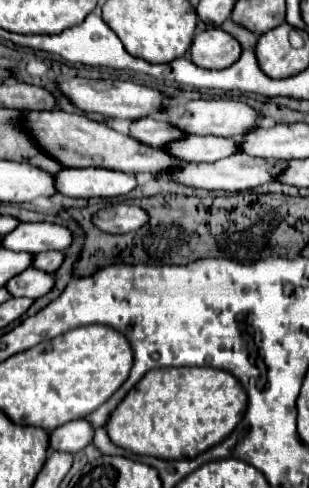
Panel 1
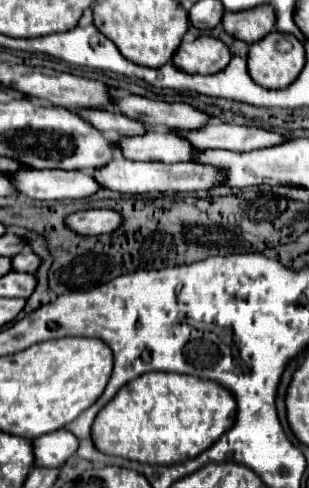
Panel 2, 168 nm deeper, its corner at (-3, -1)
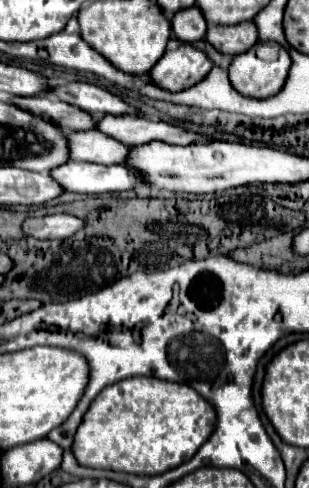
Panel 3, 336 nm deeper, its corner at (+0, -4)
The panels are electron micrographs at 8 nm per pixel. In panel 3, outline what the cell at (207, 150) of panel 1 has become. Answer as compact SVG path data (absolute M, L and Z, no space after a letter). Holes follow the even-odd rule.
M88 130L88 132L72 132L68 136L70 142L70 158L78 162L94 162L94 164L124 164L128 160L130 146L112 140L112 136Z

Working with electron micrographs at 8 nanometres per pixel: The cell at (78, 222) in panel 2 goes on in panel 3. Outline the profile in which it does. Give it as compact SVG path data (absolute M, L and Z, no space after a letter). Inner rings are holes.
M54 214L42 218L26 218L22 228L28 236L36 236L40 240L64 240L80 232L84 228L84 220L70 214Z

